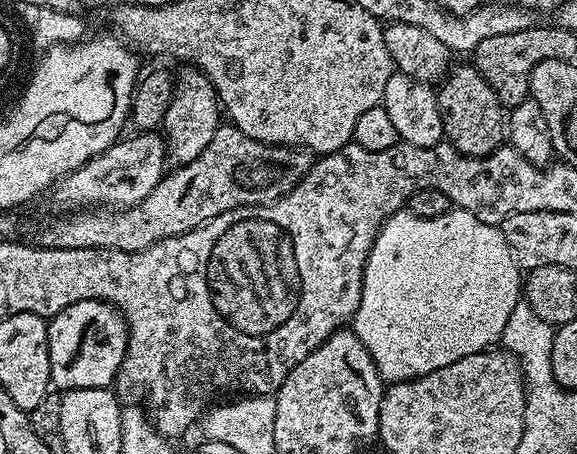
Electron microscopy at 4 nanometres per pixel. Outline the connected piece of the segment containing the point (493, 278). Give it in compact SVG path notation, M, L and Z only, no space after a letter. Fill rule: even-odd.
M402 208L381 225L381 231L378 232L375 244L367 256L363 272L363 296L359 300L359 308L353 313L351 329L355 336L359 336L363 348L371 352L371 360L375 360L375 368L386 383L410 382L412 378L422 378L439 368L447 368L447 364L455 364L455 360L463 360L463 356L484 354L490 348L496 347L503 336L503 328L507 328L507 319L511 316L511 311L516 308L518 302L522 301L522 298L523 271L517 265L515 256L511 256L511 248L500 226L483 224L479 216L471 216L471 212L456 208L430 218L415 215L408 209Z

